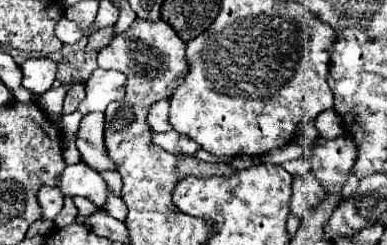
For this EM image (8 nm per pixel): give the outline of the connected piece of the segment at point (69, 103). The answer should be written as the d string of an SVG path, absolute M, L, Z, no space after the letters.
M72 79L68 83L68 93L66 93L66 99L64 99L64 113L76 111L82 97L84 97L84 81L82 79Z

